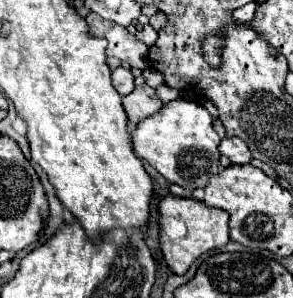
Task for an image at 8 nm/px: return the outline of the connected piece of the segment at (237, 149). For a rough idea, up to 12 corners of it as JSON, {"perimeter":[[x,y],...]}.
{"perimeter":[[236,136],[224,138],[218,148],[232,164],[252,160],[248,146]]}

